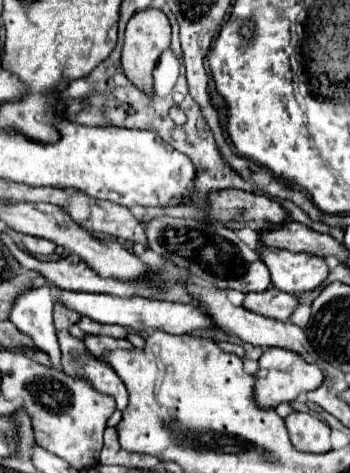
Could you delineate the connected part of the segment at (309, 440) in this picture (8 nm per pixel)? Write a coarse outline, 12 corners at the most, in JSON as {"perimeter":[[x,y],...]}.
{"perimeter":[[301,411],[285,417],[293,445],[309,453],[331,451],[331,429]]}

